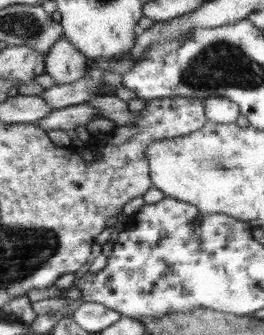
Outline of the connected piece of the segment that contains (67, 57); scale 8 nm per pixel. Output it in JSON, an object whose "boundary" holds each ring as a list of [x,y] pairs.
{"boundary":[[[64,35],[51,45],[46,52],[46,72],[51,75],[56,84],[78,81],[86,73],[89,59],[71,44]]]}

